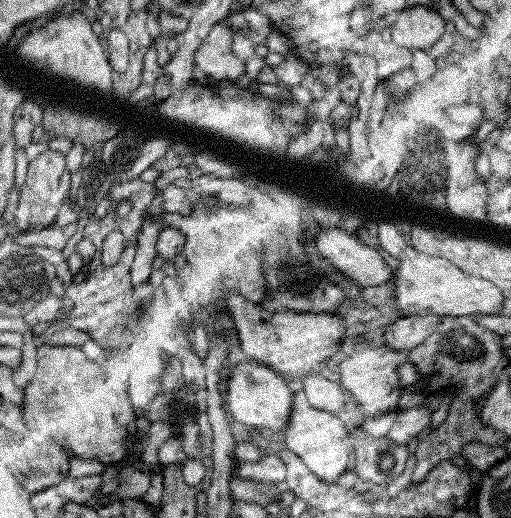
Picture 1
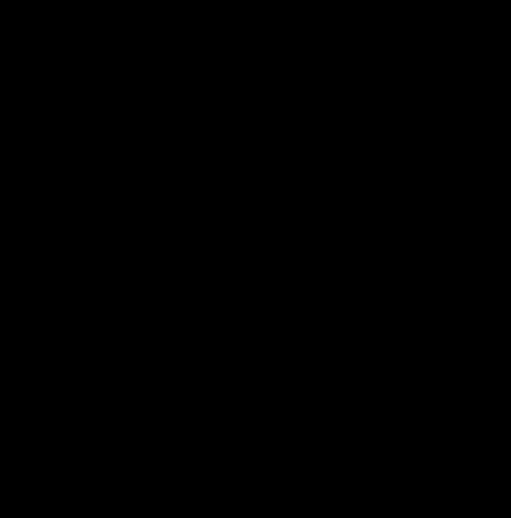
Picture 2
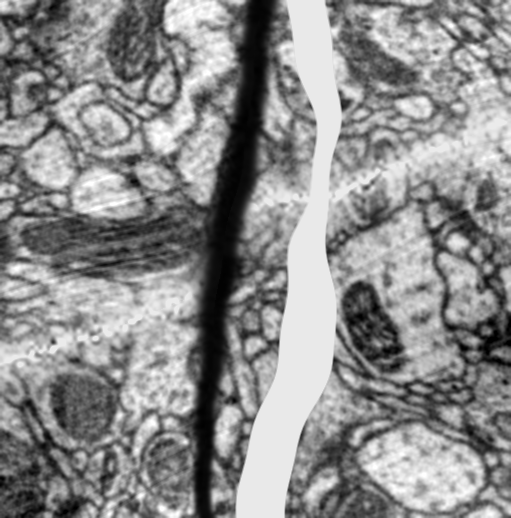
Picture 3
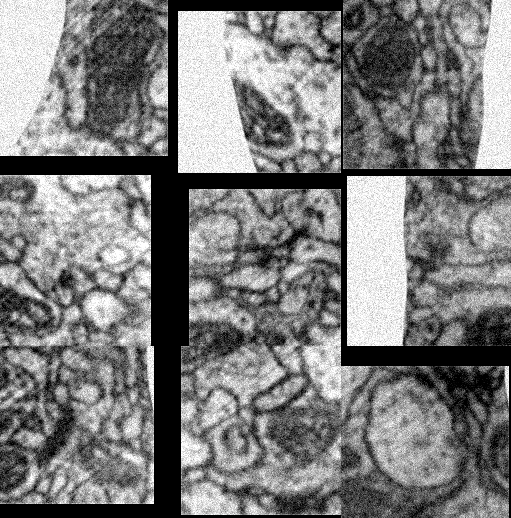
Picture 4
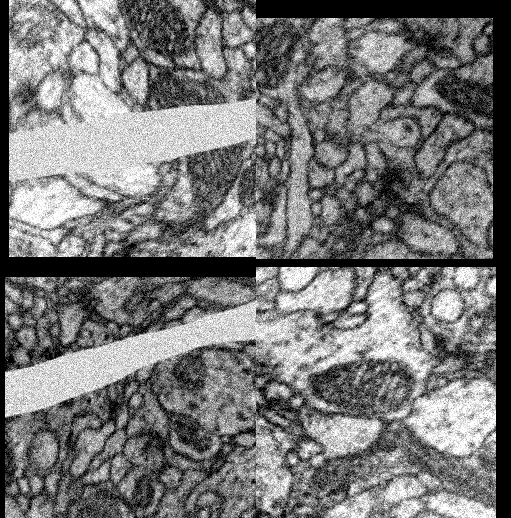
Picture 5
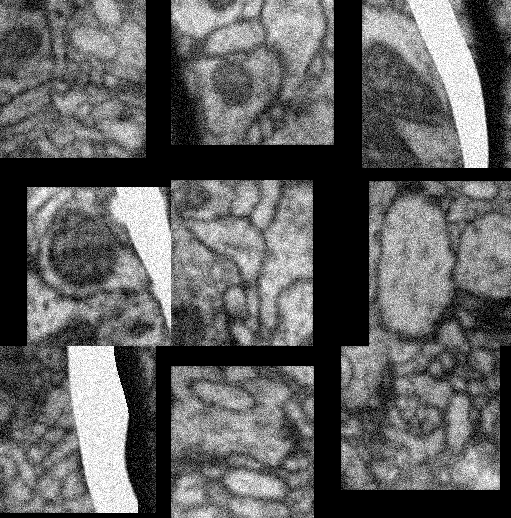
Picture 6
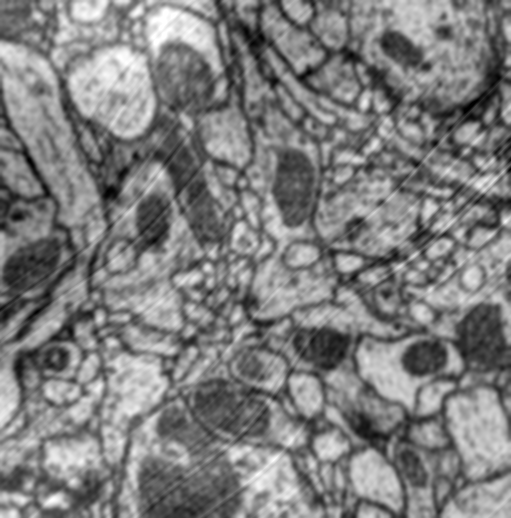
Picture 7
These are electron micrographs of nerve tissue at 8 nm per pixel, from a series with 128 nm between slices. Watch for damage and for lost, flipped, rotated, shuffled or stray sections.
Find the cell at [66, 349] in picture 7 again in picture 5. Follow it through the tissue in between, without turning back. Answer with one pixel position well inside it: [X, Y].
[142, 492]

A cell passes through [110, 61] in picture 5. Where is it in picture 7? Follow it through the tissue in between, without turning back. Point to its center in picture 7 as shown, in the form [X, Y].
[327, 447]

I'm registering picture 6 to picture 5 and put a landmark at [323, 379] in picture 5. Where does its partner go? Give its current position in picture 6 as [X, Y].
[444, 109]

